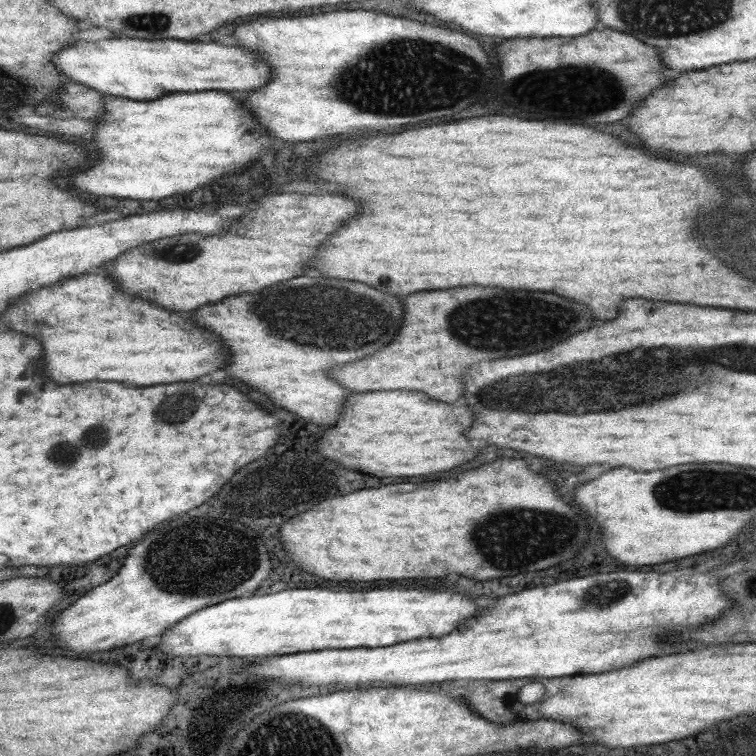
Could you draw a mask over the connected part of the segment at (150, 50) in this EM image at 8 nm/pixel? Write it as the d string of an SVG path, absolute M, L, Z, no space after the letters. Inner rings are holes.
M111 38L108 40L101 40L101 42L85 42L85 40L79 40L77 44L73 44L73 48L65 48L61 50L57 56L55 56L55 64L59 66L61 73L69 76L69 80L75 81L77 83L85 84L103 95L111 95L115 97L123 97L129 100L136 101L147 101L159 99L162 96L170 95L172 93L184 93L184 92L203 92L203 91L223 91L236 93L237 95L245 92L255 90L255 88L261 88L267 80L269 80L269 65L265 63L265 59L258 58L257 55L245 48L241 48L241 45L219 45L213 44L213 42L185 42L183 40L169 40L169 39L160 39L157 40L137 40L136 38Z

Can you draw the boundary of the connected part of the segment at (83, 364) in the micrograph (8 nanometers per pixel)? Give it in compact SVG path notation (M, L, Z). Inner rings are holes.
M88 272L73 280L65 280L49 288L29 292L15 304L11 304L1 316L1 320L5 322L5 326L13 330L43 340L45 370L59 384L91 382L91 380L127 382L133 386L153 386L153 384L171 384L171 382L187 382L187 380L191 382L199 376L205 376L207 372L225 368L229 358L227 346L221 340L217 340L211 332L193 326L189 320L177 316L175 312L167 312L163 308L159 310L159 306L139 296L125 296L109 275L105 275L105 272Z

